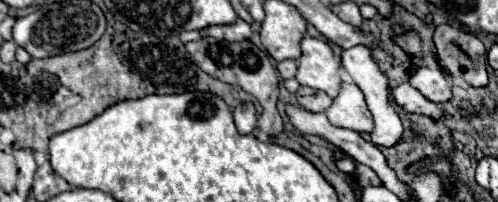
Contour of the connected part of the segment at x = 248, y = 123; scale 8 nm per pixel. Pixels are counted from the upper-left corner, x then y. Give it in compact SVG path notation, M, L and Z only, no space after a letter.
M249 102L239 104L239 106L235 108L235 112L233 112L233 118L235 118L235 126L237 126L237 130L239 130L241 134L251 134L251 130L253 130L255 124L257 124L255 108L253 108L253 104L249 104Z

